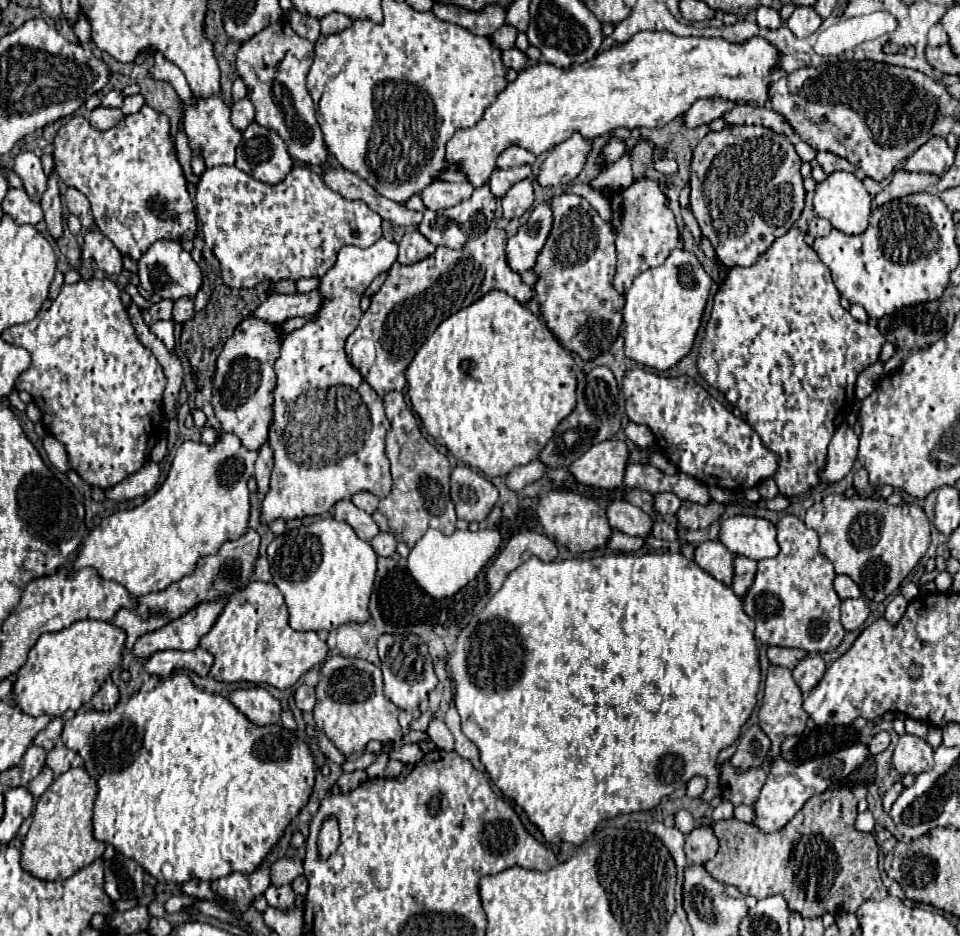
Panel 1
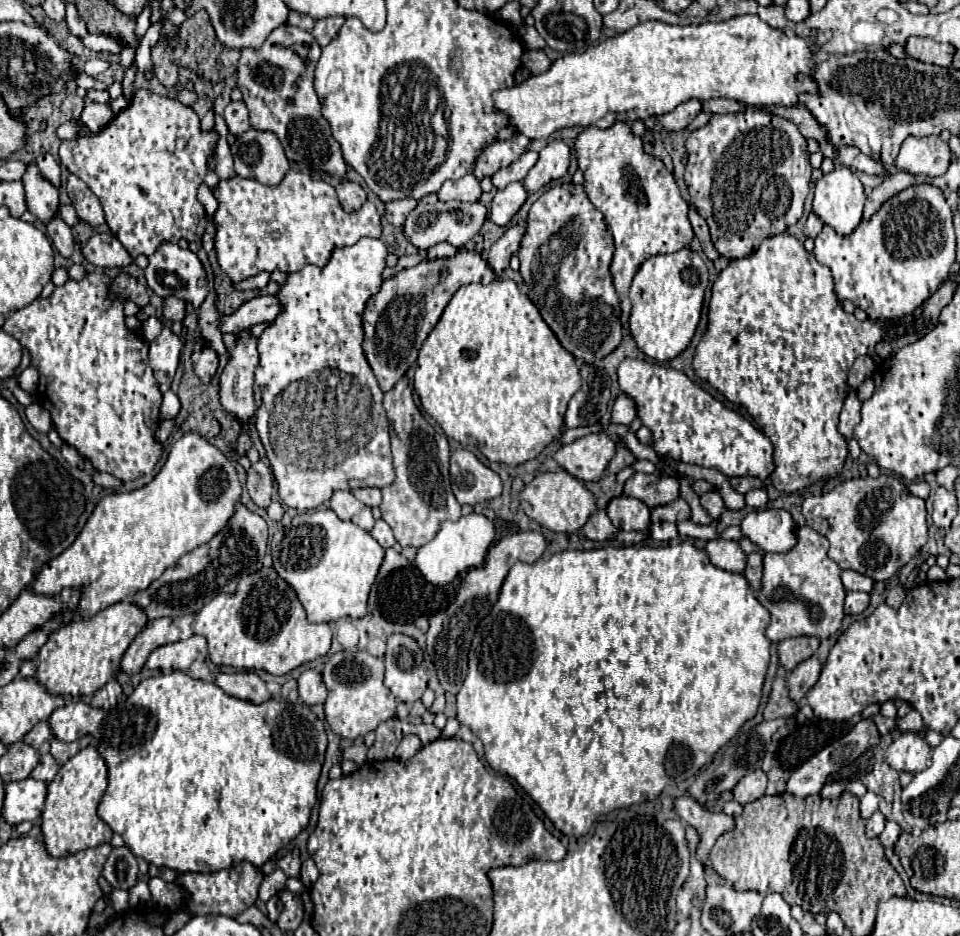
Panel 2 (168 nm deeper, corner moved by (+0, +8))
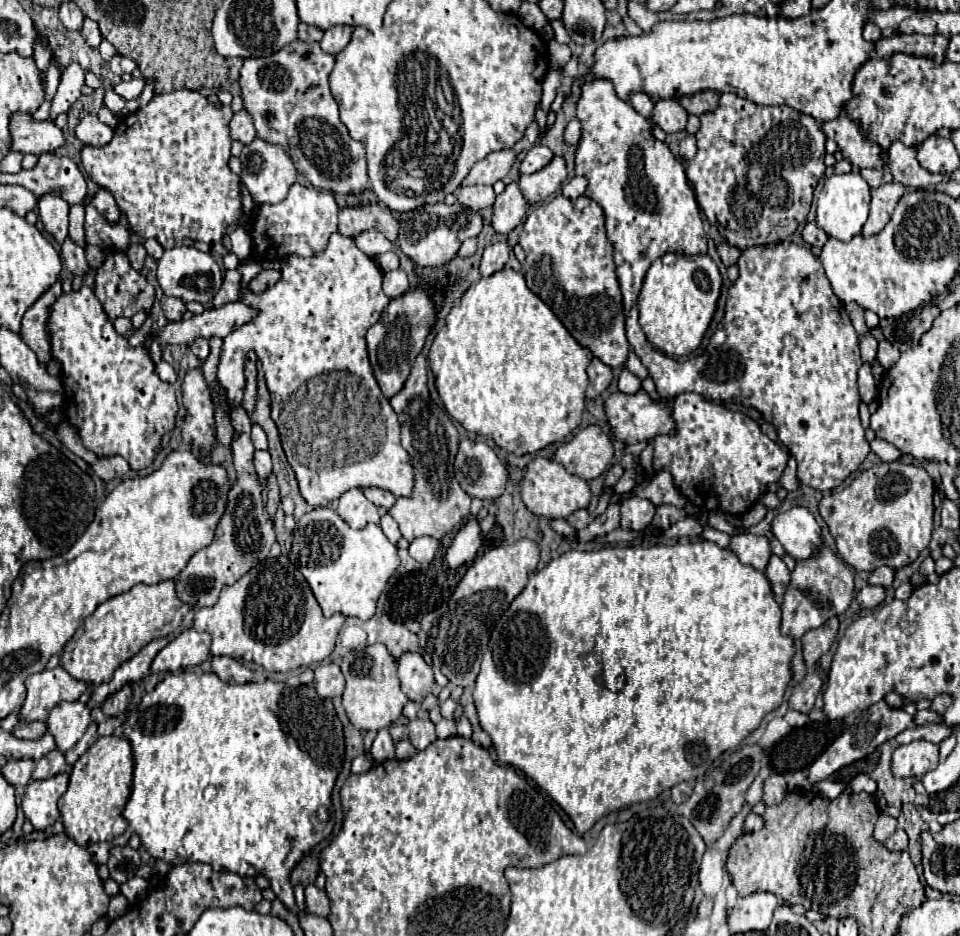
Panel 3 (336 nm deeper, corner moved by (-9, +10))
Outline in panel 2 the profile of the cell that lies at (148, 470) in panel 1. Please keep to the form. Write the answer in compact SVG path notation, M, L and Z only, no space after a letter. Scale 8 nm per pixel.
M93 472L93 482L97 486L103 486L103 488L119 488L123 482L111 474L105 474L105 472Z

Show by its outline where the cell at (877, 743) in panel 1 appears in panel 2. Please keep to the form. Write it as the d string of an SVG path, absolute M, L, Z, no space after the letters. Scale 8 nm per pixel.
M911 710L905 718L897 718L891 732L893 730L897 730L897 732L921 732L921 730L925 730L923 718L921 718L921 714L917 714L917 710Z

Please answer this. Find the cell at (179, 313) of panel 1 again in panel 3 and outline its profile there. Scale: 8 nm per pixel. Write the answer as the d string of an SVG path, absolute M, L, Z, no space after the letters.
M166 298L166 302L164 302L164 316L172 322L172 320L180 320L182 316L184 316L184 312L186 312L186 306L184 306L184 302L182 300L174 300L174 298Z

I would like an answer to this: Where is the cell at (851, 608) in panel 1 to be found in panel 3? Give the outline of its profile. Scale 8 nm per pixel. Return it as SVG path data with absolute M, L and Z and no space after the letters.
M866 584L858 594L856 594L856 600L862 608L876 608L878 604L884 602L884 588L882 586L872 586L872 584Z

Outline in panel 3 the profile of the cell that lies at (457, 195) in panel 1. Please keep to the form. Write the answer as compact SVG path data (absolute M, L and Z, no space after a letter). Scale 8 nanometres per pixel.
M470 186L470 188L460 188L458 200L462 206L472 208L472 210L482 210L494 204L494 190L492 186Z

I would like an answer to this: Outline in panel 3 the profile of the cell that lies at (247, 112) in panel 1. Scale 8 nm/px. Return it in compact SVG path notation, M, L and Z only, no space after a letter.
M240 110L230 120L230 136L232 140L238 140L242 144L250 144L256 138L254 124L250 120L250 114L246 110Z

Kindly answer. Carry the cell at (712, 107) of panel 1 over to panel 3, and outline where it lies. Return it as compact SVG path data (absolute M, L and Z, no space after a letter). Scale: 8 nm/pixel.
M656 100L650 122L660 126L664 132L680 132L686 128L686 112L682 112L682 106L676 100Z

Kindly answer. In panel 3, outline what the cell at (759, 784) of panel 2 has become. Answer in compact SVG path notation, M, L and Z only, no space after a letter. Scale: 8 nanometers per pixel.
M772 774L766 782L764 782L764 802L766 806L776 806L784 800L784 796L788 794L786 790L786 780L782 774Z

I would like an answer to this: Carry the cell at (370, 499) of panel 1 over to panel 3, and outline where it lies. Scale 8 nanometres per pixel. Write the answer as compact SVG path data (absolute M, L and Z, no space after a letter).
M366 488L366 490L364 490L364 496L366 496L370 502L374 502L376 506L382 506L382 508L386 508L386 510L390 510L390 508L394 506L394 502L396 502L394 494L390 494L388 490L382 490L382 488Z

